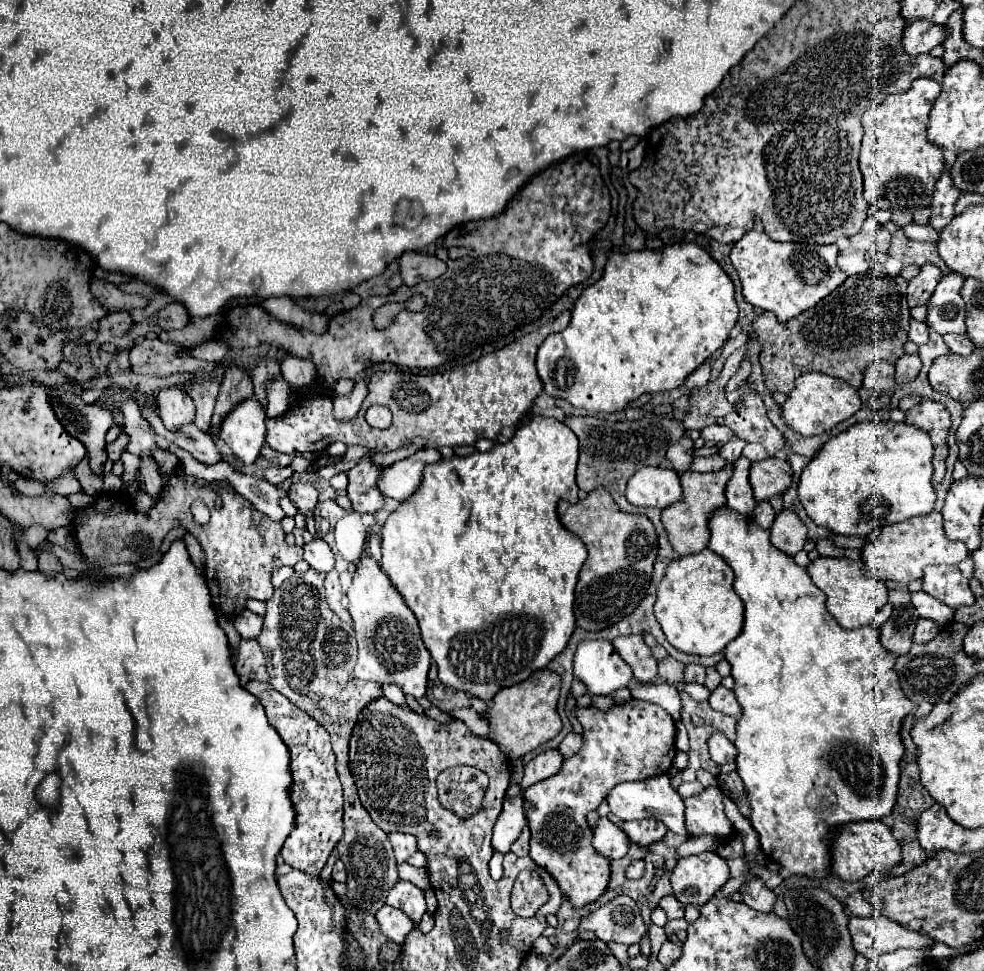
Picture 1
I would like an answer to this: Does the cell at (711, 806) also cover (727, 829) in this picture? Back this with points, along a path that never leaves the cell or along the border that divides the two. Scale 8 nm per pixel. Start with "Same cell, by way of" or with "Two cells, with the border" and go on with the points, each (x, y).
Same cell, by way of (709, 822)

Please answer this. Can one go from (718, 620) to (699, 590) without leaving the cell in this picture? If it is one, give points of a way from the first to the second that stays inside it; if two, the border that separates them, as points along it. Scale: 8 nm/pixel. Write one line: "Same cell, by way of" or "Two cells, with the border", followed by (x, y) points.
Same cell, by way of (718, 619)

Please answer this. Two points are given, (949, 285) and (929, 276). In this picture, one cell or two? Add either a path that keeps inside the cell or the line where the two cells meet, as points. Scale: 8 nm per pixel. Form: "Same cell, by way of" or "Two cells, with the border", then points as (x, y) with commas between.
Two cells, with the border (927, 306), (942, 276)

